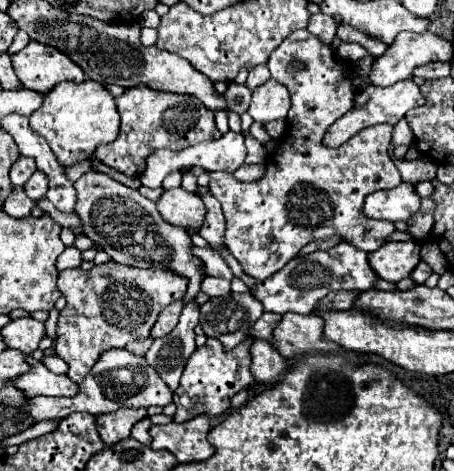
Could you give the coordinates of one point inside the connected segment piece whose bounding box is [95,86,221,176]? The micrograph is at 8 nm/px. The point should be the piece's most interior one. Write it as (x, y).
(143, 111)

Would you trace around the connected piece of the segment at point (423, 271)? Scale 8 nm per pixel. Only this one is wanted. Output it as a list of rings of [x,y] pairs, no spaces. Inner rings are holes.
[[[419,262],[419,264],[417,264],[417,268],[411,272],[411,276],[409,276],[409,278],[411,278],[415,284],[423,284],[429,276],[431,276],[431,268],[429,268],[429,264]]]

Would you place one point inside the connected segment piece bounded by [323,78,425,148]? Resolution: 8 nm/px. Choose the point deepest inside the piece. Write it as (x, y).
(374, 105)

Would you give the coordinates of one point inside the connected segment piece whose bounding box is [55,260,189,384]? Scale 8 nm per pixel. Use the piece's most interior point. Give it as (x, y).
(108, 306)

